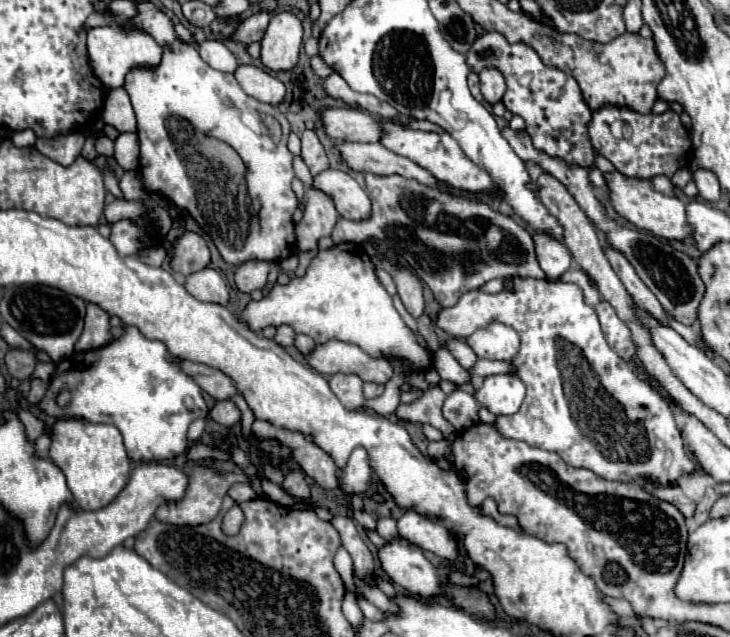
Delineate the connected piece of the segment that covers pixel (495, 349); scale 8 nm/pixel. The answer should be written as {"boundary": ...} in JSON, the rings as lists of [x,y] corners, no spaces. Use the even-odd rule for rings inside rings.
{"boundary":[[[498,322],[476,330],[472,336],[466,338],[466,342],[476,352],[478,358],[488,358],[488,360],[514,358],[520,346],[516,330]]]}

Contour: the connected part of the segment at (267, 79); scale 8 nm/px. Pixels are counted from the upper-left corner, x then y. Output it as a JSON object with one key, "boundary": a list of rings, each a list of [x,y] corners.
{"boundary":[[[238,66],[236,70],[236,80],[240,82],[242,90],[256,98],[258,102],[266,102],[266,104],[280,104],[284,102],[286,96],[286,86],[270,76],[266,70],[256,68],[256,66]]]}

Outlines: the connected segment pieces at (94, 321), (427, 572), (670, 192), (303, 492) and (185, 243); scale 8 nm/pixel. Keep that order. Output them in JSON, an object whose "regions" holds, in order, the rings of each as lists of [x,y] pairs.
{"regions":[[[[88,304],[86,320],[84,320],[84,332],[76,340],[76,352],[98,350],[110,342],[112,342],[110,314],[96,304]]],[[[390,538],[378,548],[378,558],[384,572],[394,584],[404,588],[412,596],[438,596],[438,572],[434,564],[414,548],[406,538]]],[[[660,176],[660,178],[654,178],[652,182],[654,182],[654,188],[656,188],[658,192],[662,192],[662,194],[666,194],[666,196],[674,196],[674,186],[672,186],[670,178]]],[[[290,470],[284,478],[284,484],[282,488],[298,498],[298,500],[308,500],[310,498],[310,490],[308,490],[308,484],[306,484],[306,478],[304,478],[304,472],[302,470]]],[[[186,232],[174,246],[172,268],[180,274],[192,274],[210,264],[208,242],[196,232]]]]}

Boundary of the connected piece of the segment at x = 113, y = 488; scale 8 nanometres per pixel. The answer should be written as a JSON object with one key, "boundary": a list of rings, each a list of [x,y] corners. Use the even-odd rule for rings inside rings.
{"boundary":[[[66,418],[66,420],[58,420],[52,426],[50,440],[52,440],[52,444],[48,450],[48,458],[64,472],[72,498],[82,510],[100,510],[100,508],[108,506],[118,496],[118,492],[126,486],[126,482],[130,478],[130,460],[126,456],[122,436],[114,426],[92,424],[92,422],[78,420],[78,418]]]}

